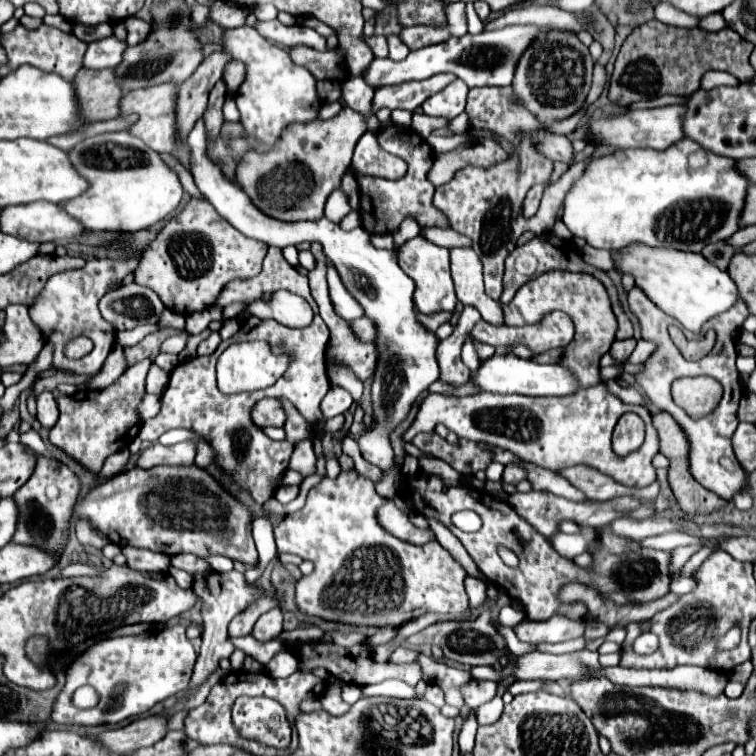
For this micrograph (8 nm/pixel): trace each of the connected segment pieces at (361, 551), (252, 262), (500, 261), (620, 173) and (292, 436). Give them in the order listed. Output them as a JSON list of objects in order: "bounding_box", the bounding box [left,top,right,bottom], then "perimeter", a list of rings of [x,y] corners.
[{"bounding_box":[274,471,468,625],"perimeter":[[[356,471],[340,473],[336,479],[324,477],[308,493],[304,509],[286,515],[276,527],[274,537],[278,537],[278,551],[300,555],[314,563],[314,573],[302,577],[296,583],[296,603],[300,613],[322,617],[328,621],[342,621],[352,625],[402,625],[408,619],[420,617],[428,611],[436,613],[462,613],[468,607],[468,595],[464,587],[466,571],[464,567],[438,543],[430,541],[426,545],[406,543],[392,533],[388,533],[380,523],[376,511],[386,503],[386,497],[378,495],[372,481],[358,475]]]},{"bounding_box":[134,199,268,315],"perimeter":[[[190,199],[190,203],[184,207],[184,211],[166,223],[166,227],[156,235],[148,251],[144,253],[144,259],[140,261],[138,269],[134,271],[134,281],[138,285],[150,287],[158,293],[162,303],[182,315],[204,311],[206,307],[216,303],[216,297],[236,277],[254,277],[262,269],[262,259],[268,251],[268,245],[262,245],[260,241],[252,241],[250,237],[242,235],[238,229],[234,229],[224,217],[218,215],[218,211],[208,203],[200,199]]]},{"bounding_box":[434,65,606,301],"perimeter":[[[596,65],[592,87],[584,105],[572,117],[554,121],[550,125],[542,125],[536,115],[532,115],[526,107],[518,105],[512,87],[476,87],[470,91],[468,105],[466,105],[468,127],[486,129],[502,139],[508,139],[514,145],[514,151],[508,155],[506,161],[500,161],[496,165],[490,165],[490,167],[466,165],[460,171],[456,171],[450,183],[436,187],[434,207],[446,215],[450,229],[472,239],[472,249],[478,253],[484,265],[486,295],[492,297],[494,301],[500,301],[500,295],[502,295],[504,259],[516,247],[518,237],[528,229],[528,219],[522,215],[522,201],[526,197],[526,191],[536,183],[548,181],[554,169],[554,161],[536,151],[532,143],[532,133],[536,131],[548,131],[556,135],[572,133],[576,125],[580,123],[580,119],[584,117],[590,103],[594,103],[600,97],[604,85],[606,85],[606,71],[604,67]]]},{"bounding_box":[562,139,752,253],"perimeter":[[[690,139],[680,141],[678,145],[672,145],[670,149],[664,149],[664,151],[656,151],[656,149],[620,149],[618,155],[594,159],[590,163],[590,167],[586,169],[582,179],[578,179],[574,183],[574,187],[568,191],[568,195],[564,199],[564,217],[562,217],[562,221],[566,223],[566,227],[576,237],[586,239],[588,245],[592,245],[596,249],[622,249],[622,247],[628,247],[632,243],[644,243],[648,247],[672,247],[672,249],[680,249],[680,251],[700,253],[704,249],[702,243],[710,245],[710,243],[724,241],[724,239],[732,237],[740,229],[740,215],[744,211],[744,203],[746,203],[746,195],[748,195],[750,185],[752,185],[750,179],[740,173],[736,161],[732,161],[728,157],[718,157],[718,155],[706,151],[702,145],[698,145],[696,141],[690,141]]]},{"bounding_box":[280,399,314,445],"perimeter":[[[280,399],[284,403],[284,409],[288,413],[288,421],[284,425],[284,431],[286,431],[286,439],[292,443],[292,445],[298,445],[300,441],[304,439],[314,439],[314,433],[310,429],[310,423],[286,401],[286,399]]]}]

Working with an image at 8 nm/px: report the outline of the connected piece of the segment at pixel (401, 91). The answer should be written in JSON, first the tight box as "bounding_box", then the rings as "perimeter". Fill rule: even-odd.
{"bounding_box":[372,73,456,113],"perimeter":[[[442,73],[442,75],[434,75],[430,79],[424,79],[424,81],[408,81],[402,85],[378,89],[372,99],[372,113],[376,113],[382,107],[416,111],[430,95],[438,93],[454,79],[456,77],[452,73]]]}

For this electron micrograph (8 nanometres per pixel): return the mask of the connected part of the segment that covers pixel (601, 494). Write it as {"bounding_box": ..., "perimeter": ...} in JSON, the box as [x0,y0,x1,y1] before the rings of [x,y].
{"bounding_box":[558,465,658,501],"perimeter":[[[574,465],[574,467],[566,467],[558,471],[562,477],[566,477],[574,487],[578,487],[586,499],[598,499],[598,501],[606,501],[618,495],[642,495],[642,497],[656,497],[658,493],[658,485],[654,483],[652,487],[646,489],[632,489],[632,487],[624,487],[620,483],[616,483],[612,477],[606,477],[602,473],[598,473],[598,469],[588,467],[588,465]]]}

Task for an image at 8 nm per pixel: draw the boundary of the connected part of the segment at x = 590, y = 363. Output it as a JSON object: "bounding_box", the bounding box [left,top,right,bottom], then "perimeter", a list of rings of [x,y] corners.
{"bounding_box":[502,269,618,387],"perimeter":[[[552,269],[552,271],[542,273],[540,277],[524,283],[518,289],[518,293],[514,295],[514,299],[508,305],[502,305],[504,323],[513,327],[534,325],[544,315],[548,315],[556,309],[566,313],[574,321],[574,327],[576,327],[576,335],[574,335],[572,343],[566,347],[562,365],[566,365],[566,369],[570,369],[578,377],[578,381],[582,381],[582,387],[596,385],[600,381],[598,361],[604,353],[608,353],[612,341],[616,339],[616,331],[618,331],[618,323],[612,313],[606,287],[588,273]]]}

